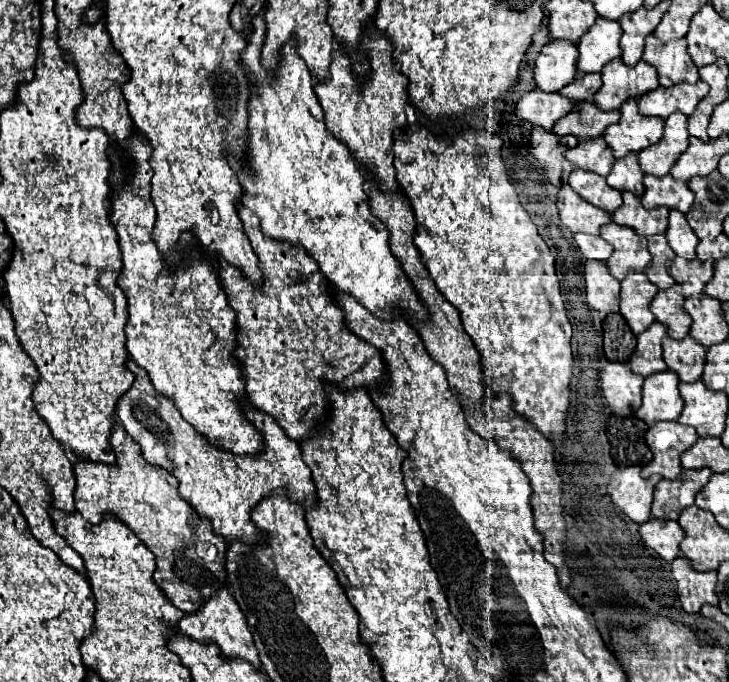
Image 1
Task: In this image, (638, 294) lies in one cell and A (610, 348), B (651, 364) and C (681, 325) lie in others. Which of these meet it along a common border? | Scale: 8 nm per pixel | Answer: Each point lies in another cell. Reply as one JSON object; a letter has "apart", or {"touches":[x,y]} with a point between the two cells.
{"A":{"touches":[627,323]},"B":{"touches":[646,328]},"C":{"touches":[650,304]}}

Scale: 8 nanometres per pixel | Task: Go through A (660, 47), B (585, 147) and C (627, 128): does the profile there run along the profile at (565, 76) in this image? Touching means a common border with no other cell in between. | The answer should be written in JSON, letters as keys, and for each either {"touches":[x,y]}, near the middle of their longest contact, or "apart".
{"A":"apart","B":"apart","C":"apart"}

